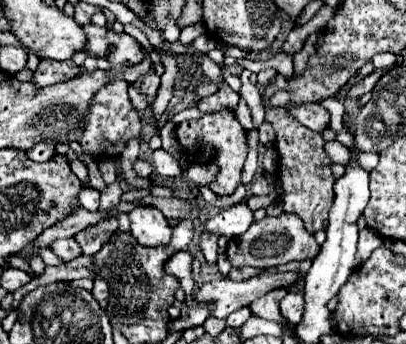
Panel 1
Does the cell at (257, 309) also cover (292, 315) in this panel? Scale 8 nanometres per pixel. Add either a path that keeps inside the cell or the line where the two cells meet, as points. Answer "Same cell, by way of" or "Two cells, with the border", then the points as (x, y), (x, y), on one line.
Two cells, with the border (286, 323), (284, 317), (282, 317), (282, 314), (280, 313), (279, 304), (280, 301), (289, 293), (289, 290)

